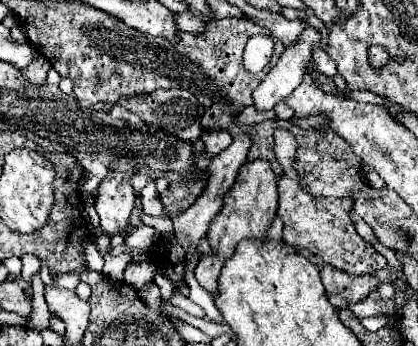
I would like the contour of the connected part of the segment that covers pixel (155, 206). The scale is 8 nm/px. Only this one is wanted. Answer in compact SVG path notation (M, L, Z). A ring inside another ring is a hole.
M150 181L150 183L140 191L140 201L142 201L144 213L154 215L154 217L170 217L168 211L164 209L164 203L162 203L158 191L156 191L154 181Z

